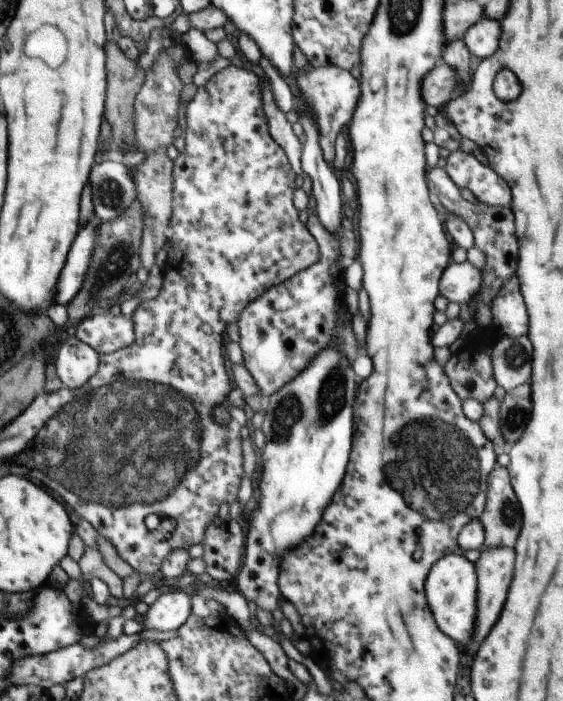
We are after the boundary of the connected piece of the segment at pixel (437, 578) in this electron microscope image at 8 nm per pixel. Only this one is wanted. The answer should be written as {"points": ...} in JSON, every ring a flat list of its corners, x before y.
{"points":[[448,554,442,556,434,562,428,574,426,584,426,599,428,600,429,608,434,614,436,624,440,626,440,630,444,630,444,634,452,638,454,642,460,642,462,649,464,644,468,644,472,640,474,628,476,628,476,608,478,608,478,590,477,590,477,575,474,563,469,562,464,555]]}

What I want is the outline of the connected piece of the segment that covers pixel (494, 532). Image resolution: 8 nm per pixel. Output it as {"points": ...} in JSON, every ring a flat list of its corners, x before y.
{"points":[[499,463,488,474,487,498,479,520,484,528,483,547,515,549,514,544,522,528,522,512,510,484,508,470]]}

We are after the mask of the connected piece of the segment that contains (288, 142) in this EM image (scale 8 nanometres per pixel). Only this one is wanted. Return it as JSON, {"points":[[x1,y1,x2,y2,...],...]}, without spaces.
{"points":[[263,74,260,82,264,83,261,89,262,110,268,120,269,134,274,142,284,150,294,173,298,176,305,176,301,168,303,144,300,143,299,137,294,134,294,130,290,127,285,114,276,106,276,100,274,94,272,94,272,88,270,88,270,78]]}

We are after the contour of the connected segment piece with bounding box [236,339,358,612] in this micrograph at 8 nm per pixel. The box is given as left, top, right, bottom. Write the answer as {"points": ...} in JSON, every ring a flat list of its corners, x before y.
{"points":[[331,339,326,348,322,348,312,362,288,384,284,384,278,392,265,400,264,421,260,425,266,444,262,448,262,480,260,480,258,509,248,516,248,535,244,546,242,568,236,578,239,593,247,602,255,602,256,606,272,612,280,606,282,594,278,588,280,564,282,556,292,550,296,544,306,540,316,526,322,522,322,514,330,504,332,496,342,484,346,474,346,464,350,460,352,450,352,404,356,398,356,376,350,366,350,360,336,350,338,346]]}

